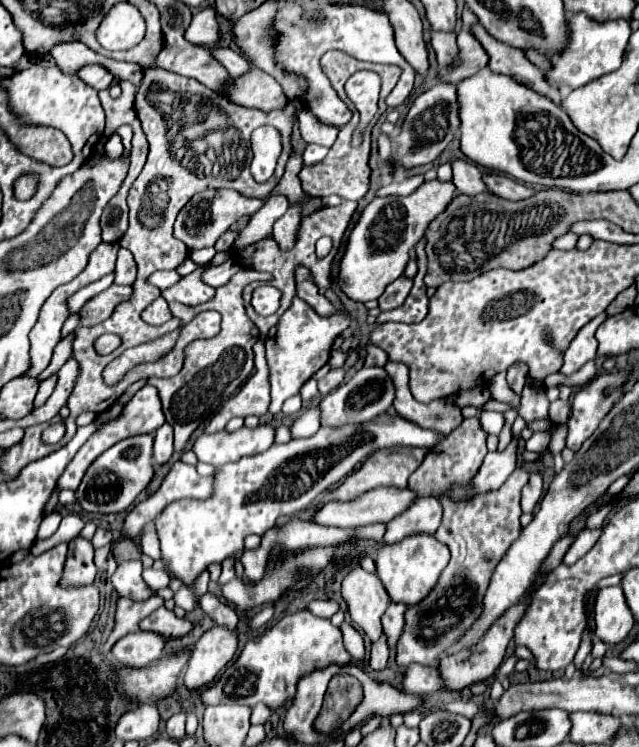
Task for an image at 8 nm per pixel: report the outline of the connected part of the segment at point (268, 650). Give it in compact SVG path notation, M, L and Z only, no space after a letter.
M307 609L293 613L293 615L285 615L279 623L271 625L259 641L249 641L241 655L235 659L235 663L231 663L225 673L221 675L219 681L215 681L213 685L209 685L203 693L201 693L201 701L205 705L247 705L247 707L255 707L257 703L265 703L271 711L277 711L281 707L289 707L295 691L297 691L297 683L301 677L309 675L315 669L325 669L327 665L349 665L351 663L351 655L347 653L345 645L343 645L343 637L339 627L333 627L329 619L321 619L311 615Z

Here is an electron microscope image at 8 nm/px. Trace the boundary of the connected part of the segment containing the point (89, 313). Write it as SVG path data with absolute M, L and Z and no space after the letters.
M111 285L109 289L105 289L103 293L95 295L93 299L89 299L81 311L81 325L83 327L93 327L97 323L103 323L107 317L111 317L115 305L119 305L121 301L129 299L131 295L131 287L121 287L121 285Z

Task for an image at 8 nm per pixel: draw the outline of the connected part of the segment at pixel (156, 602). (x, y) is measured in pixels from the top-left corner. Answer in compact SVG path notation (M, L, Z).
M149 597L145 601L131 601L131 599L119 599L117 601L117 613L115 613L115 629L109 635L103 653L109 655L111 645L119 639L125 637L131 631L139 631L139 621L149 615L149 611L155 611L163 605L161 597Z

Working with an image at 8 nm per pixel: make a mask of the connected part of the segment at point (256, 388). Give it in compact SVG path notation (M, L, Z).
M263 339L255 343L255 373L247 379L239 393L224 401L217 413L208 417L205 433L223 431L231 417L261 417L269 407L269 367L265 359Z

